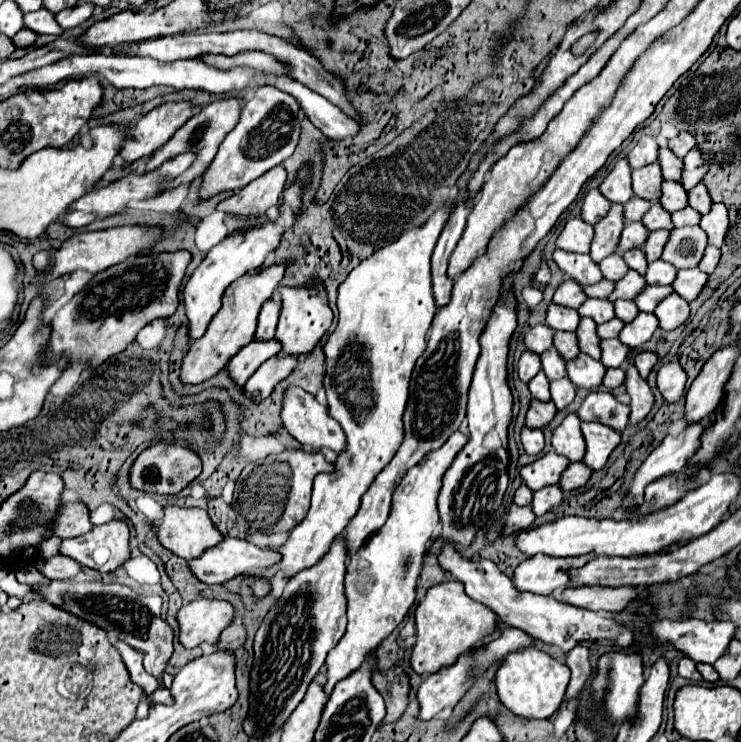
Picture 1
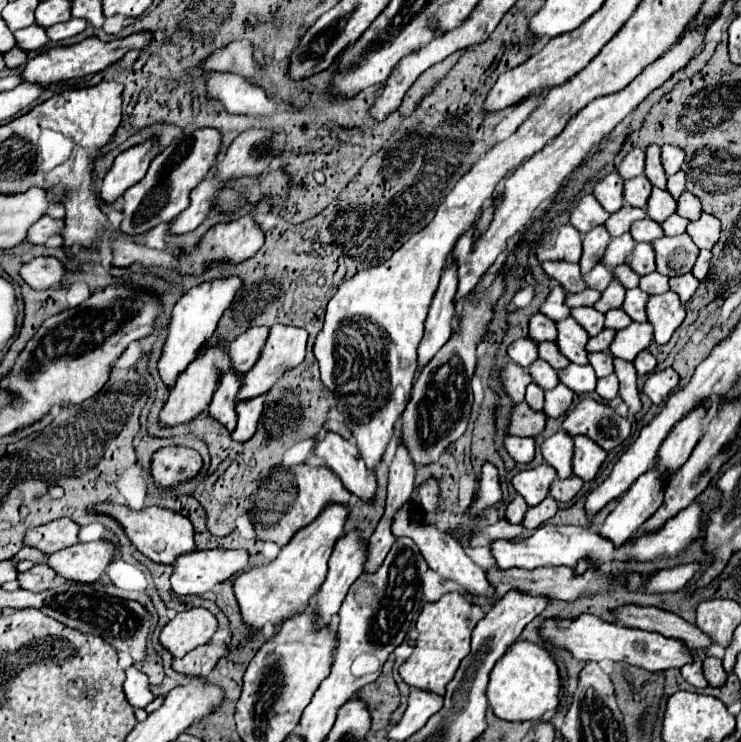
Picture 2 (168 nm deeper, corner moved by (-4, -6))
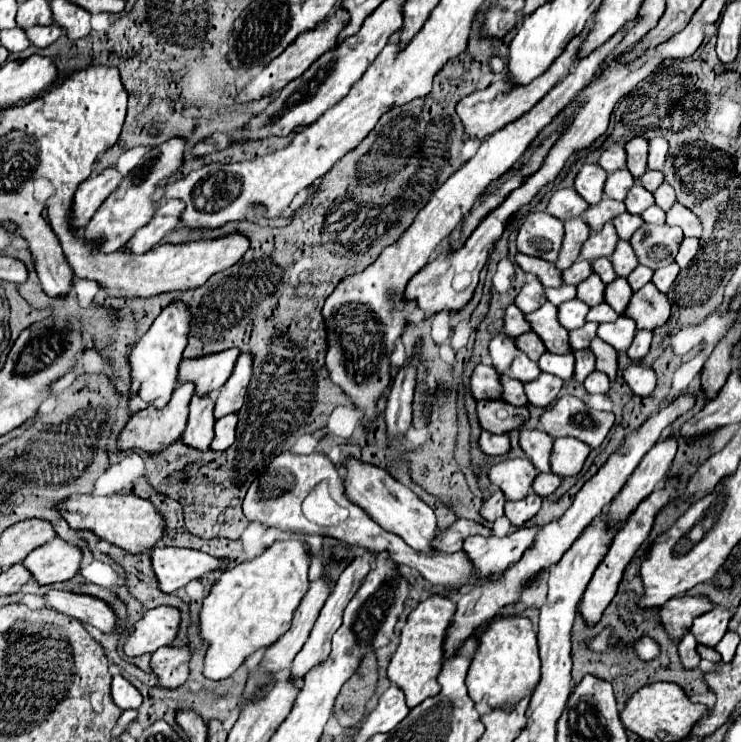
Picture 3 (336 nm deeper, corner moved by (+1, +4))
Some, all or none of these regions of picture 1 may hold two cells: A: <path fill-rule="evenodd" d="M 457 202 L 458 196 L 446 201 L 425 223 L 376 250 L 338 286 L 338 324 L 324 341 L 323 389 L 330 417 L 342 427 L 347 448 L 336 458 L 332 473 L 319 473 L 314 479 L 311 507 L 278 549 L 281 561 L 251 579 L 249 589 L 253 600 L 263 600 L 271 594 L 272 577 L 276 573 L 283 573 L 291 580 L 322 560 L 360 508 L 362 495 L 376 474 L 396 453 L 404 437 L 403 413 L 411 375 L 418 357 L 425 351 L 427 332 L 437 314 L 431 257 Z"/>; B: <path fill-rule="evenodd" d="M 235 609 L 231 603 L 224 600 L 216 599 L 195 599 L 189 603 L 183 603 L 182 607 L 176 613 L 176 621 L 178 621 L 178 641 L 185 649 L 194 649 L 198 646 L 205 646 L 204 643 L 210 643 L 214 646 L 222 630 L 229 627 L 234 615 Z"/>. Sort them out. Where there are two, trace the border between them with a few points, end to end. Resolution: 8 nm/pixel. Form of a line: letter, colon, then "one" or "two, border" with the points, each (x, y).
A: one
B: one

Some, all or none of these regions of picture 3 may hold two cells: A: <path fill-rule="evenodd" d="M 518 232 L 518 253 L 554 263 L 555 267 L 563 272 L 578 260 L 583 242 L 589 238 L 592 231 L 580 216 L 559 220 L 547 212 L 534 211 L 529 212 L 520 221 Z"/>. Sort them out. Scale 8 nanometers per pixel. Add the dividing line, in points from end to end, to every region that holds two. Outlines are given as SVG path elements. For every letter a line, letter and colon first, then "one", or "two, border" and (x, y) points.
A: two, border (564, 220), (562, 222), (562, 241), (554, 261), (555, 263)

